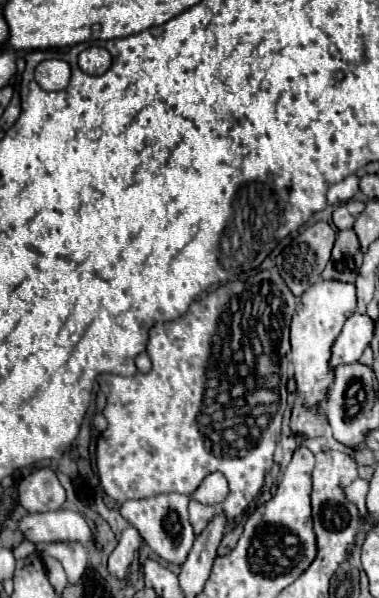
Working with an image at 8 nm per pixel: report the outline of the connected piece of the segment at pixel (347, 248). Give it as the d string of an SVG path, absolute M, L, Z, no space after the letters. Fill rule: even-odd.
M354 229L338 231L336 243L332 249L332 259L322 271L324 279L338 279L346 283L354 283L362 265L362 249Z

